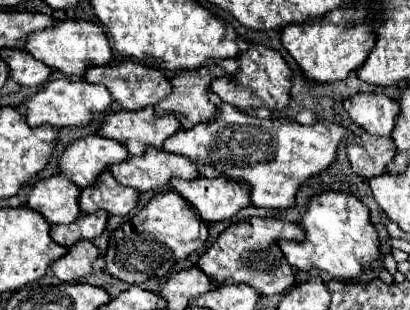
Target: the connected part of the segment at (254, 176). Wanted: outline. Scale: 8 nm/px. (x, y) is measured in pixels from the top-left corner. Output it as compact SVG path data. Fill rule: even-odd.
M221 102L215 120L175 132L175 136L165 140L163 150L191 158L201 176L223 176L247 182L251 186L251 204L257 208L289 208L299 186L307 178L327 170L337 156L341 138L349 136L349 130L339 124L315 122L303 126L293 120L279 122L277 118L257 118Z

